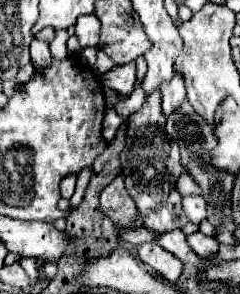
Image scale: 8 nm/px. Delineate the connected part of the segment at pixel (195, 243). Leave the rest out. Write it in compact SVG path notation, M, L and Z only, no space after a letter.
M195 231L193 235L189 235L187 241L189 241L191 249L193 249L199 257L203 257L203 259L207 259L207 257L211 257L211 255L217 253L217 241L215 241L213 237L205 237L205 235L199 233L199 231Z

